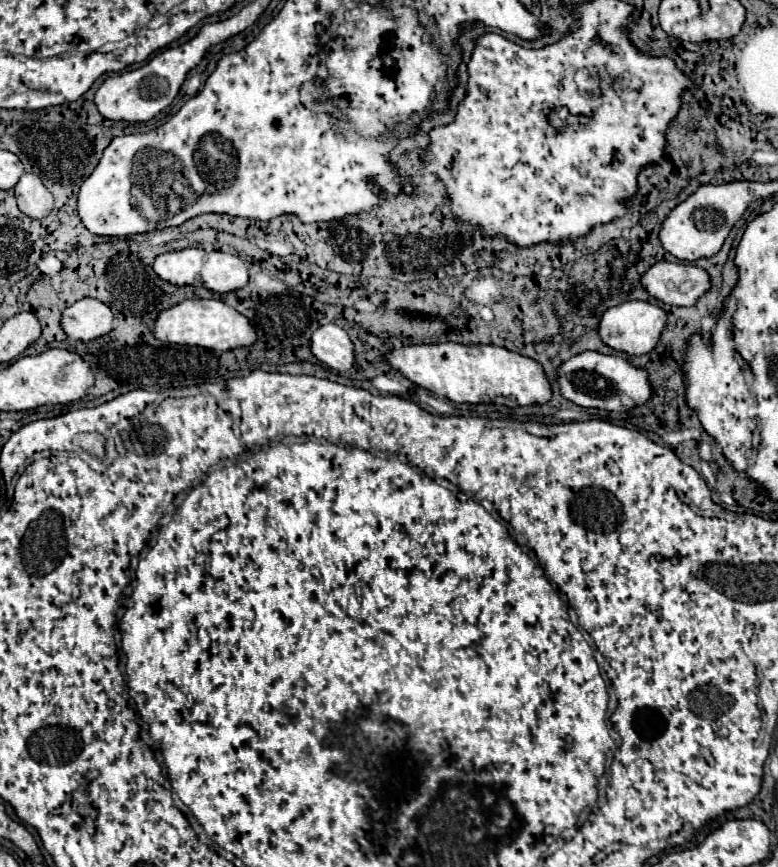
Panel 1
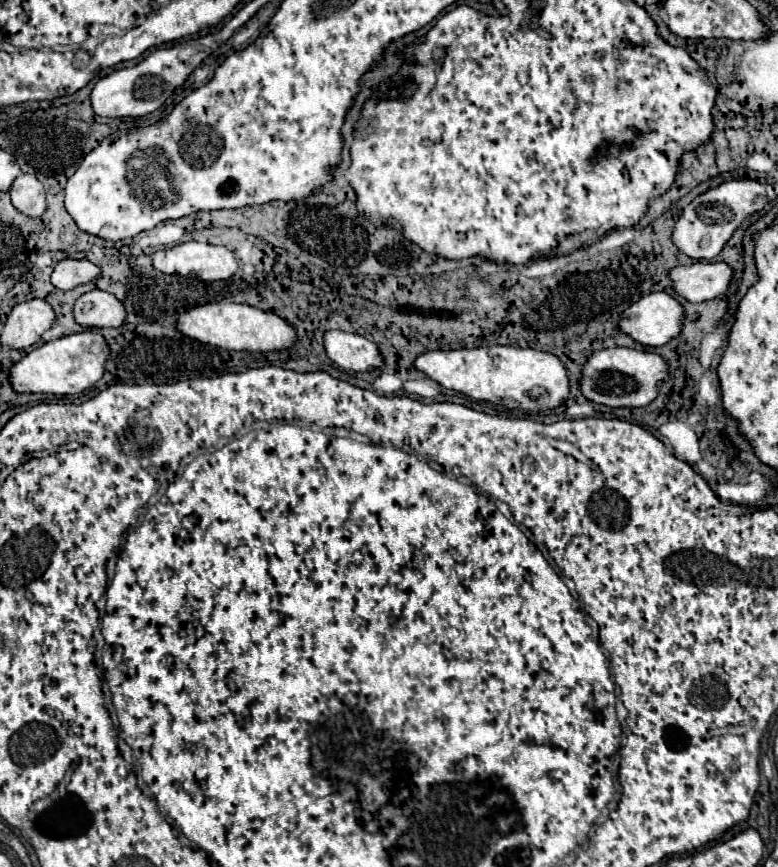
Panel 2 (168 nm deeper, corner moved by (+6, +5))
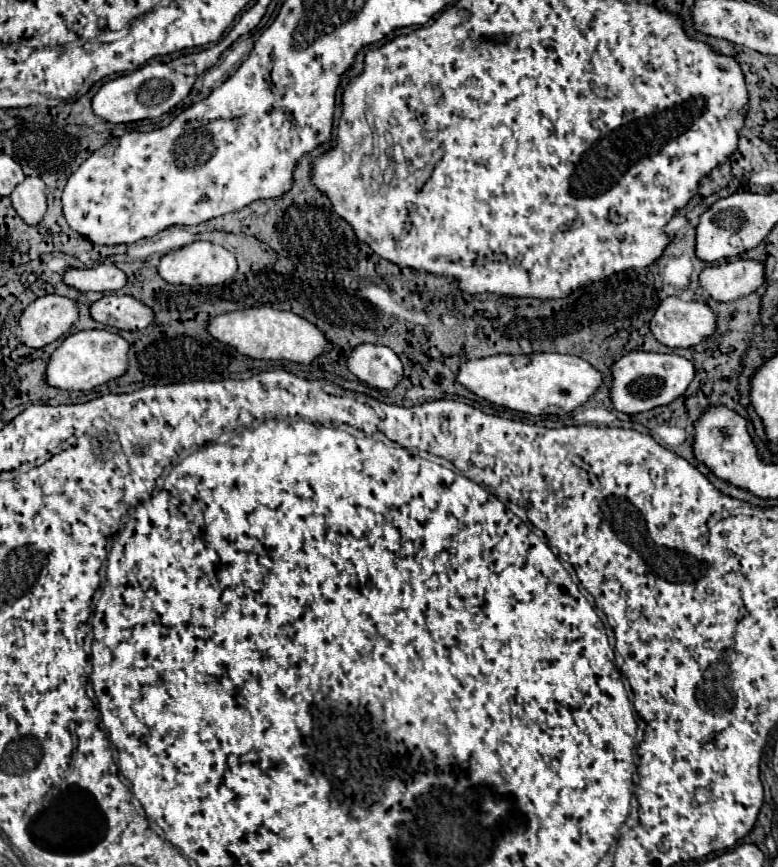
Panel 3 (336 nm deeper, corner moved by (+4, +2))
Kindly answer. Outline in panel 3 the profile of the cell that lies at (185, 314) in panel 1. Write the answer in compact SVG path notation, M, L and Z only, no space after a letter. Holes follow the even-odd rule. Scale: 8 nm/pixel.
M251 307L251 309L223 313L209 323L209 333L221 343L231 345L239 353L253 359L273 359L273 361L287 359L287 361L309 365L319 355L335 349L335 345L325 337L325 333L319 331L307 319L295 313L277 311L271 307Z

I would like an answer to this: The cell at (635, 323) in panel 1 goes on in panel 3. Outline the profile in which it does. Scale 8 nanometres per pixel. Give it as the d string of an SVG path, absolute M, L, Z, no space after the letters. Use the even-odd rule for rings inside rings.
M667 297L657 307L651 319L651 331L659 343L677 347L695 347L715 333L717 315L707 303L681 301L679 297Z

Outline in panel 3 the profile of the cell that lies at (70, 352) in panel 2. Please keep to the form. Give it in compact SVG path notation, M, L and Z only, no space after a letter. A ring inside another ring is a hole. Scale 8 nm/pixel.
M97 329L73 333L51 355L47 363L47 383L51 383L51 387L69 391L93 389L127 373L129 367L127 353L129 353L129 343L117 333L97 331Z

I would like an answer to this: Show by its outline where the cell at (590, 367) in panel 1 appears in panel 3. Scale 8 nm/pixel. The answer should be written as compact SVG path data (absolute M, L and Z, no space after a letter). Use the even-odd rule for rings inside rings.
M633 351L619 359L613 367L613 387L611 387L611 401L617 411L623 413L643 413L661 405L671 403L679 395L685 393L689 383L695 377L695 367L689 359L679 357L675 353L645 353Z

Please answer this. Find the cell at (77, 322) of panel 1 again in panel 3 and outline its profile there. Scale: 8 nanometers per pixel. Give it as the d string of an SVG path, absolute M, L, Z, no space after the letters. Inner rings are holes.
M105 295L91 305L91 317L103 325L123 331L143 331L155 323L149 305L129 295Z

